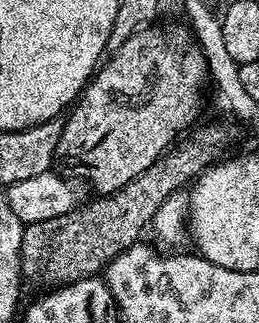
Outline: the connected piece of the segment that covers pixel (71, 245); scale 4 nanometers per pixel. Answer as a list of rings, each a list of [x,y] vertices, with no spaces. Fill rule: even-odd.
[[[203,126],[196,132],[195,142],[176,145],[115,195],[96,197],[96,202],[89,203],[83,214],[75,212],[65,218],[26,223],[20,248],[22,273],[27,276],[40,274],[45,281],[51,282],[47,284],[66,284],[98,275],[118,254],[142,239],[139,237],[143,229],[146,226],[148,229],[155,221],[157,208],[183,188],[179,186],[194,183],[222,155],[219,153],[226,148],[230,138],[231,130],[227,126]]]

